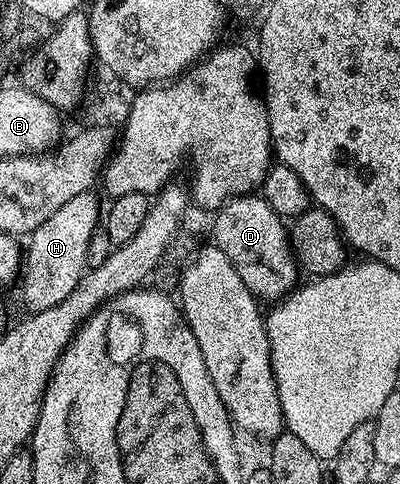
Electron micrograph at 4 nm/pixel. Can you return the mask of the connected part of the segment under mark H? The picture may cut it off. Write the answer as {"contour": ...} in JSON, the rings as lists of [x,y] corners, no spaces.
{"contour":[[[88,192],[73,196],[73,200],[61,204],[61,208],[57,208],[57,212],[53,212],[53,216],[26,239],[21,277],[17,282],[24,311],[36,314],[45,308],[53,308],[77,288],[85,273],[86,245],[101,222],[99,202],[93,195]]]}

